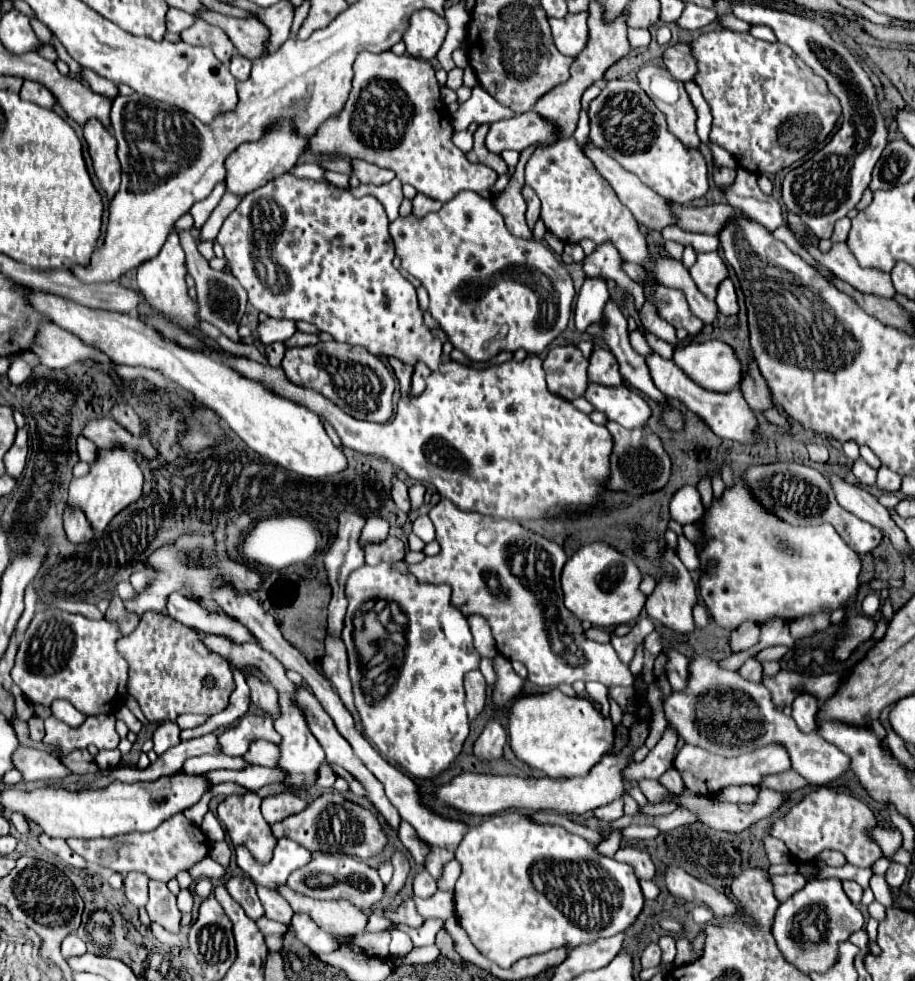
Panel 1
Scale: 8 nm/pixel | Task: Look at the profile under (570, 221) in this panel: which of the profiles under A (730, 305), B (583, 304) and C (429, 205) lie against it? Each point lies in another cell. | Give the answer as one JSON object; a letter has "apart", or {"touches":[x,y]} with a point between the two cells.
{"A":{"touches":[716,305]},"B":"apart","C":"apart"}

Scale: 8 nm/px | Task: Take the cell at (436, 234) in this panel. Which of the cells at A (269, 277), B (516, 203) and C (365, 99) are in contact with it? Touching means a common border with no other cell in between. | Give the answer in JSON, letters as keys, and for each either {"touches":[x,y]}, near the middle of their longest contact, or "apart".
{"A":{"touches":[391,238]},"B":{"touches":[505,223]},"C":{"touches":[469,190]}}

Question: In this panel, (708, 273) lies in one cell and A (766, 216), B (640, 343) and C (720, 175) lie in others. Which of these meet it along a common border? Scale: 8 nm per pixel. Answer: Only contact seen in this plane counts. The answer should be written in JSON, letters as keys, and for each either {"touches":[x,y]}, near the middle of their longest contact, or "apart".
{"A":"apart","B":"apart","C":"apart"}

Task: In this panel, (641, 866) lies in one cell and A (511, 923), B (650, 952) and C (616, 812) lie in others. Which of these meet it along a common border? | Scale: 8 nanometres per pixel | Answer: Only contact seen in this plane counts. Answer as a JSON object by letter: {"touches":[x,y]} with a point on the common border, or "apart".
{"A":{"touches":[628,865]},"B":"apart","C":"apart"}

